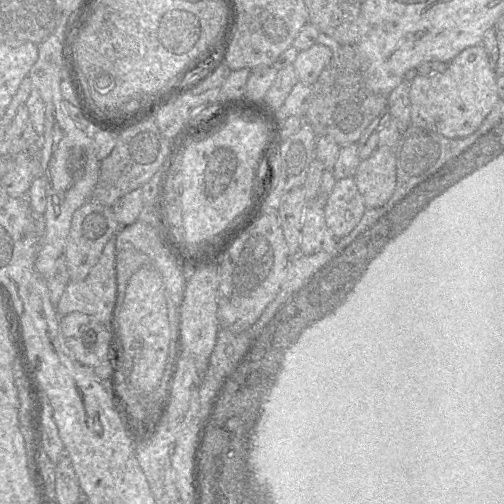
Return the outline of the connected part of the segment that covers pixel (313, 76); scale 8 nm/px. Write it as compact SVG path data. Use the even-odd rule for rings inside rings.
M316 43L307 50L299 51L293 63L298 80L313 86L332 57L332 50Z

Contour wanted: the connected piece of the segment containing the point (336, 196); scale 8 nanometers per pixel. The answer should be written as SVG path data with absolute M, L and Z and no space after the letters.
M354 177L336 180L324 206L326 225L335 238L342 238L356 227L366 208Z

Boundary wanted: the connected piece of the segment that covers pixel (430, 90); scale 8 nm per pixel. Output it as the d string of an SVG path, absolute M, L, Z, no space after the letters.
M483 45L461 51L444 72L417 74L409 83L411 125L448 138L466 137L475 132L499 100L497 77Z

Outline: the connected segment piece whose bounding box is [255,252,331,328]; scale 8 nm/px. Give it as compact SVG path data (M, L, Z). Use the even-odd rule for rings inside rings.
M317 252L311 255L298 254L292 256L287 268L286 277L276 297L266 306L261 316L255 322L256 326L263 327L274 315L278 307L294 292L311 273L327 262L331 256L326 252Z

